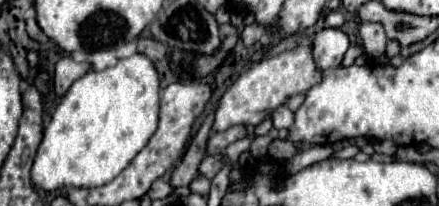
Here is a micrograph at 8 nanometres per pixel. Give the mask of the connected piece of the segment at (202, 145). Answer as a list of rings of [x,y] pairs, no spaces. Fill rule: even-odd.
[[[210,113],[204,119],[204,123],[202,123],[200,131],[196,133],[196,137],[192,139],[192,143],[190,143],[182,163],[178,165],[178,169],[174,169],[172,181],[170,181],[174,187],[186,187],[186,185],[190,185],[200,175],[198,167],[200,167],[202,159],[206,157],[206,143],[208,143],[208,137],[210,137],[212,123],[214,123],[214,113]]]

